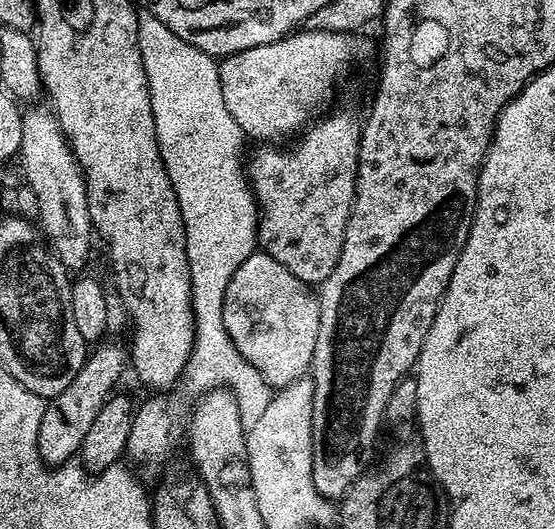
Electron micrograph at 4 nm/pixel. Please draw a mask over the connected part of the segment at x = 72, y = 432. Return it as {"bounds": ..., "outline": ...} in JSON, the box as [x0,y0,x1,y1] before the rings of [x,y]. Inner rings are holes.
{"bounds":[39,342,128,467],"outline":[[[106,342],[96,345],[96,350],[94,347],[88,353],[85,364],[73,384],[69,384],[65,392],[56,394],[44,405],[39,429],[39,452],[48,467],[62,467],[63,463],[72,461],[80,453],[93,420],[116,389],[114,386],[119,382],[119,373],[125,368],[128,369],[128,351],[123,351],[115,342]],[[103,344],[104,346],[101,346]]]}

